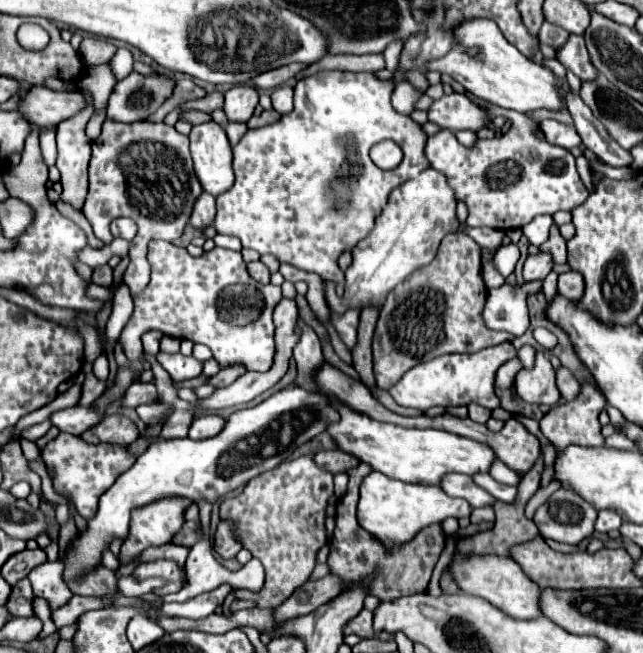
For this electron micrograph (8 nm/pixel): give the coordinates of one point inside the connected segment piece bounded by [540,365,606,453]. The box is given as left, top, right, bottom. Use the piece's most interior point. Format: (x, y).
(576, 422)

